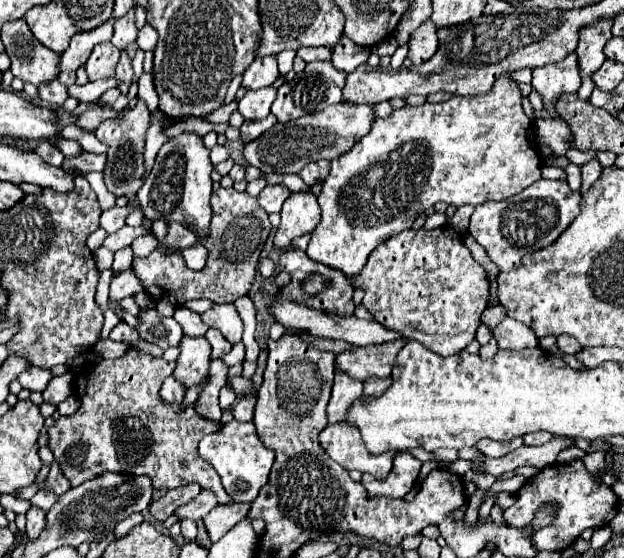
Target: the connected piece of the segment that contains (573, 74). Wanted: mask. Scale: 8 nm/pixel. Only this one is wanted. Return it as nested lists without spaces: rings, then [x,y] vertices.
[[[570,53],[564,61],[536,67],[532,73],[532,87],[542,95],[544,109],[552,119],[558,119],[556,101],[562,95],[576,93],[580,87],[580,69],[576,65],[576,53]]]

